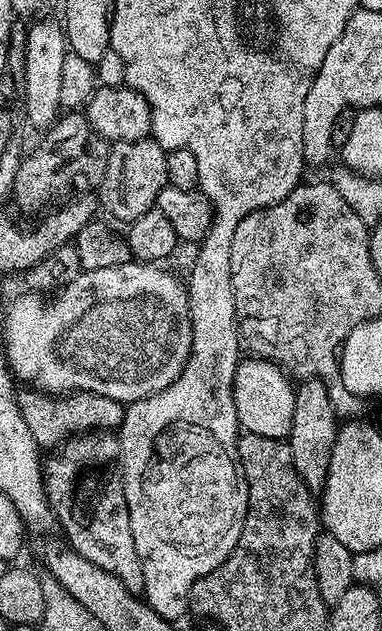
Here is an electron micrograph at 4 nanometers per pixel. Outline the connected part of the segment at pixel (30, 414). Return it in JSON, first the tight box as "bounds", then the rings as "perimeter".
{"bounds":[17,388,124,448],"perimeter":[[[23,388],[18,391],[17,397],[21,416],[25,416],[25,424],[29,424],[29,432],[33,432],[33,438],[41,448],[62,447],[68,440],[88,432],[111,432],[123,422],[124,403],[93,392],[76,390],[60,396]]]}

